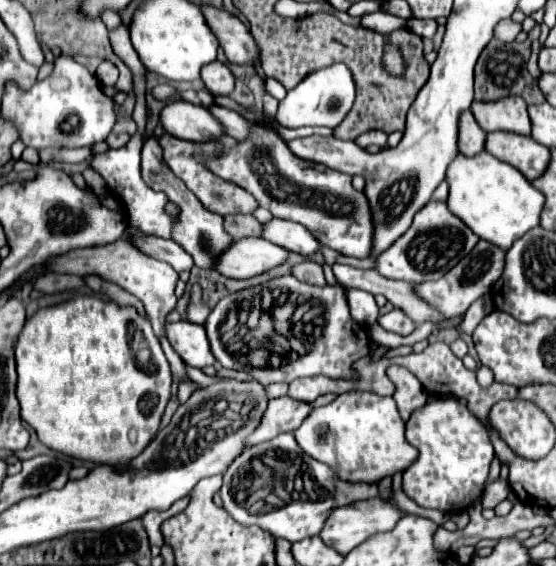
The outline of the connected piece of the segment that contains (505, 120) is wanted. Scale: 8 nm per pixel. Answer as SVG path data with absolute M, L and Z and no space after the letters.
M520 96L500 98L496 102L472 102L472 114L484 132L506 130L516 134L530 134L530 118L526 102Z

